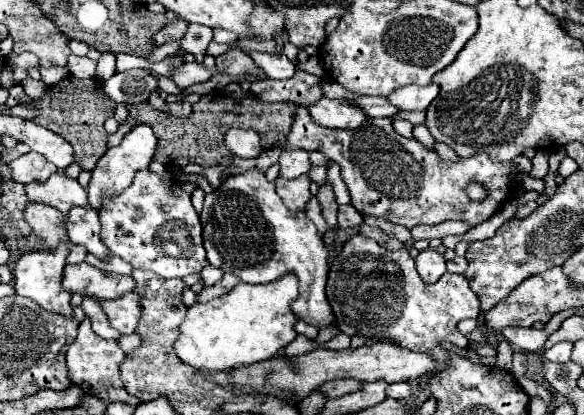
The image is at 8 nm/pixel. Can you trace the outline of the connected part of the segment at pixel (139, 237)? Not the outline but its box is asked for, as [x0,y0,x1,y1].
[100,170,206,278]

